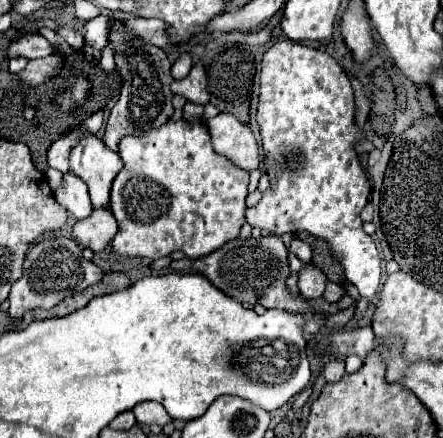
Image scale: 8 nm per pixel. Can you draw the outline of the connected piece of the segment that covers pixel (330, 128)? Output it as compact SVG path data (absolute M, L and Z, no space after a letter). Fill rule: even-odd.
M291 40L275 42L263 54L257 124L271 186L255 208L247 208L247 222L265 234L305 230L325 238L341 258L345 278L371 304L379 290L381 266L373 238L361 228L361 210L371 186L355 152L355 144L365 140L365 130L355 122L355 94L347 74L321 50Z

